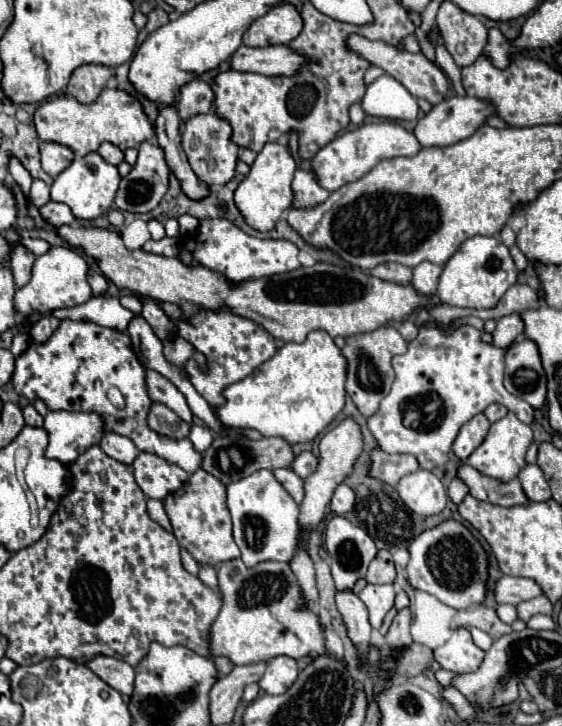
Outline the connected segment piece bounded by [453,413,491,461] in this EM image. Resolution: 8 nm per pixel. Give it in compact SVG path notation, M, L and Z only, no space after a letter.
M483 413L475 415L471 421L467 421L461 429L459 429L459 435L453 443L453 453L459 457L459 459L467 459L479 445L481 441L485 439L487 431L489 431L489 421Z

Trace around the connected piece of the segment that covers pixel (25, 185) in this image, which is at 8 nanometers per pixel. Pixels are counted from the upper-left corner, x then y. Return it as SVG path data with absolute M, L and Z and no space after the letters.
M11 159L11 163L9 163L9 173L11 173L11 177L15 179L15 183L19 185L19 189L23 191L23 195L25 195L25 199L27 199L27 203L29 203L29 187L31 187L31 175L29 175L29 171L19 163L19 159Z

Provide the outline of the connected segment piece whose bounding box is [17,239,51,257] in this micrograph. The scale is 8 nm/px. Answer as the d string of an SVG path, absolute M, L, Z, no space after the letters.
M19 239L17 243L23 245L25 249L29 249L29 251L31 251L33 255L37 255L37 257L43 255L43 253L47 253L49 247L51 247L47 241L41 241L41 239Z

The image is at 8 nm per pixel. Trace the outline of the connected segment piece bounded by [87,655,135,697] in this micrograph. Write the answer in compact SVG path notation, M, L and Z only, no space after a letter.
M97 655L95 659L91 659L87 663L87 667L99 675L107 685L111 685L113 689L117 689L121 695L131 695L133 693L133 679L135 679L135 669L115 657L107 657L107 655Z

